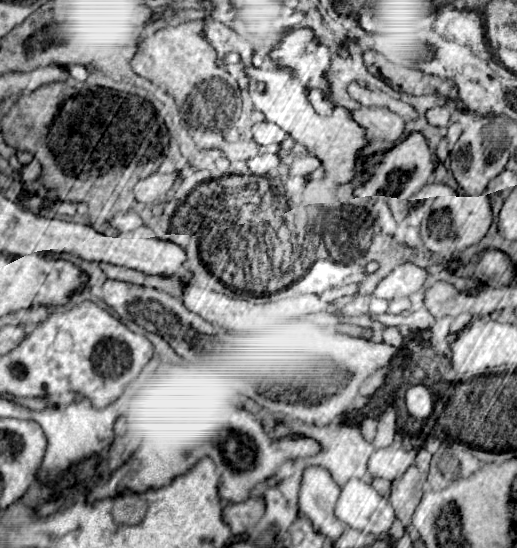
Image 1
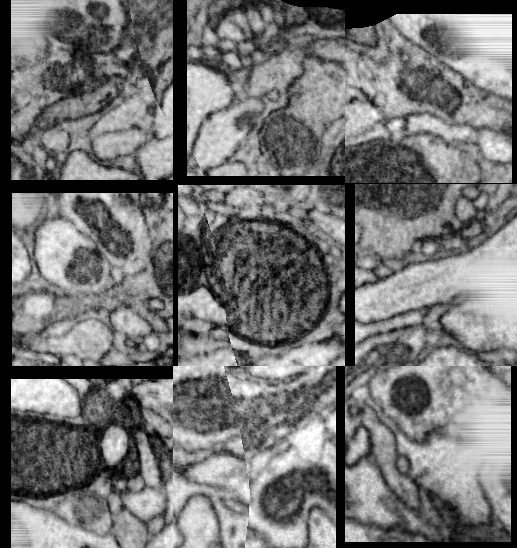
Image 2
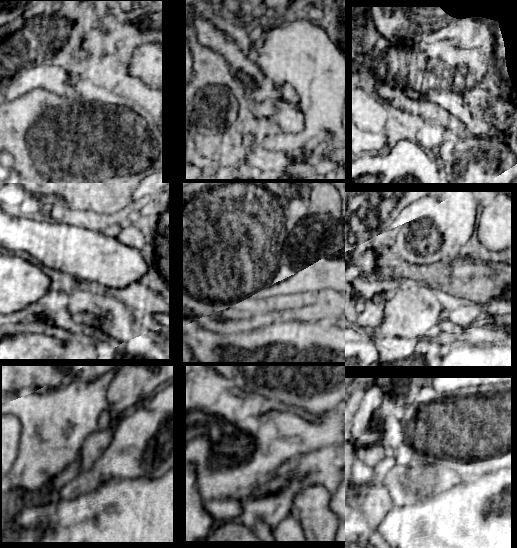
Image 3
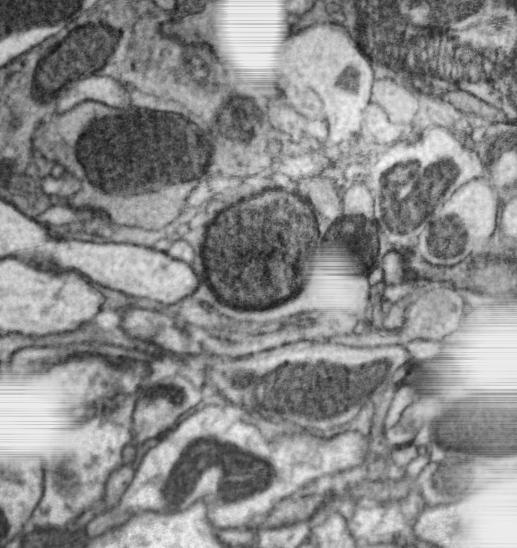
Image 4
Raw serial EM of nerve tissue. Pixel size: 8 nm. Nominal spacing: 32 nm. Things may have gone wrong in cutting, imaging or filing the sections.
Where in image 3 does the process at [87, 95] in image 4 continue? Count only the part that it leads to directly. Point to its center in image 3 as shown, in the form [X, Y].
[57, 80]

